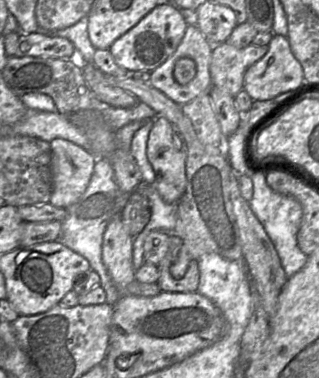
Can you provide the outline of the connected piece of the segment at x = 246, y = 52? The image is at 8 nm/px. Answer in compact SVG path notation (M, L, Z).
M227 41L215 44L210 61L211 86L235 97L243 89L245 71L267 51L268 45L250 44L244 48L236 48Z

